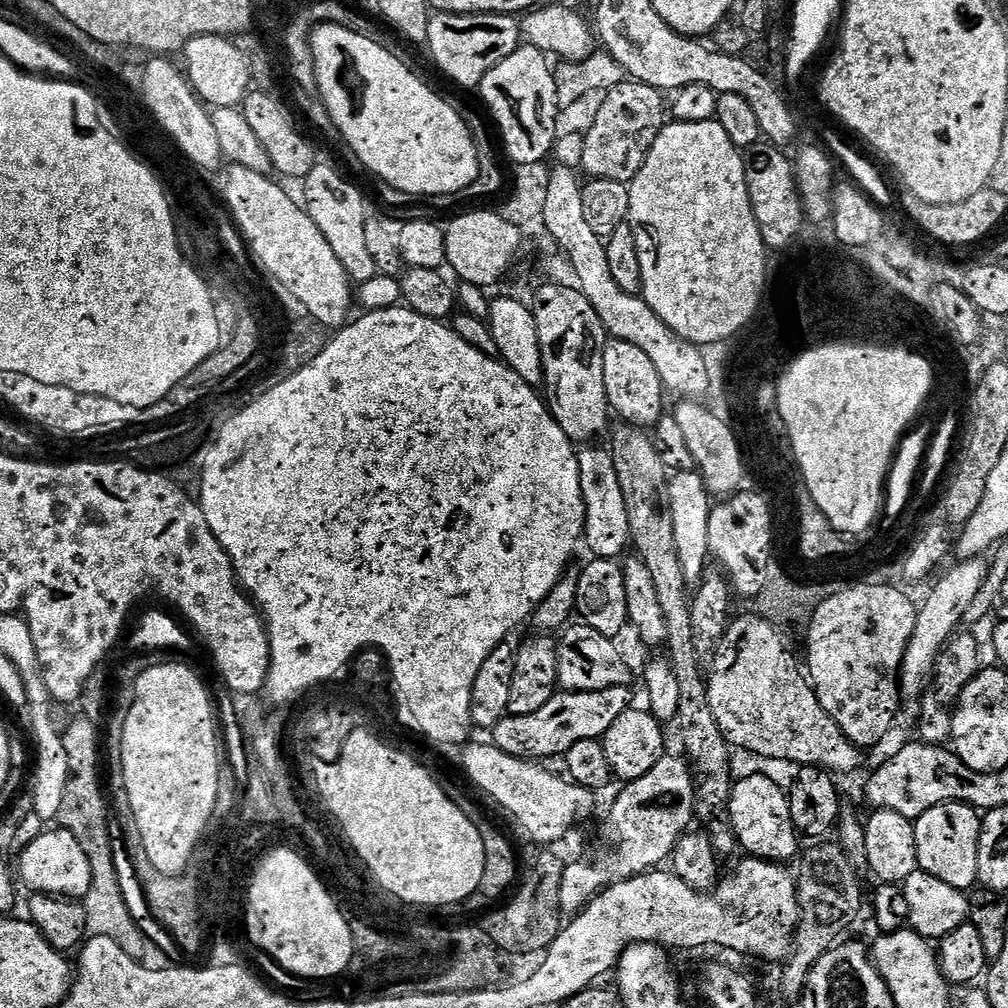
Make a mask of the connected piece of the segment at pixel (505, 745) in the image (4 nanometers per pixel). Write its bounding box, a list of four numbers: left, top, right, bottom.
[491,686,633,762]

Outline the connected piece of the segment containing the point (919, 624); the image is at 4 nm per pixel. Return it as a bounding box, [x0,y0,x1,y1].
[900,559,989,701]

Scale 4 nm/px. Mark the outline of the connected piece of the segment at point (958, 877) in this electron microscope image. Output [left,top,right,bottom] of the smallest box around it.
[914,802,981,890]

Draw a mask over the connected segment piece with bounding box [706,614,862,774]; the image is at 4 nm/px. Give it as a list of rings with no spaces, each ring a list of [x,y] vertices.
[[[749,614],[749,616],[736,616],[735,619],[729,623],[720,644],[716,648],[716,653],[710,660],[712,669],[707,669],[706,681],[709,694],[710,710],[713,711],[713,716],[717,720],[718,726],[724,732],[724,736],[729,745],[733,749],[744,749],[753,752],[756,755],[762,755],[766,758],[786,759],[787,761],[796,762],[803,766],[811,766],[814,768],[823,768],[833,774],[839,772],[856,772],[860,768],[860,756],[862,756],[861,749],[856,747],[854,742],[850,742],[850,738],[846,738],[842,734],[842,730],[838,726],[838,722],[834,722],[834,718],[830,718],[826,714],[826,710],[822,710],[822,706],[818,702],[813,685],[810,683],[809,677],[805,675],[800,668],[796,665],[796,660],[792,657],[790,649],[784,645],[784,640],[780,636],[776,625],[771,624],[769,620],[764,620],[758,615]]]

